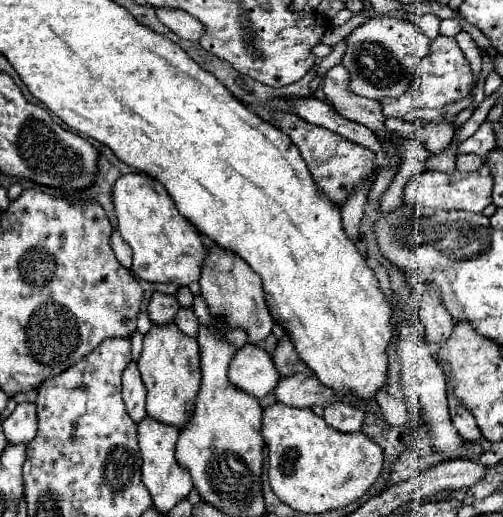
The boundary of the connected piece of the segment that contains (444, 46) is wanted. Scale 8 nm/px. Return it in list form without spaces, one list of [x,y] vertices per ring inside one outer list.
[[[440,35],[438,39],[434,39],[430,43],[430,55],[420,63],[418,81],[408,89],[408,93],[404,93],[396,99],[382,99],[380,103],[384,107],[386,117],[400,117],[400,119],[408,119],[412,123],[416,123],[416,121],[440,123],[440,121],[446,121],[442,117],[442,107],[468,97],[472,89],[474,89],[474,77],[470,71],[470,63],[462,55],[462,51],[454,39]]]

